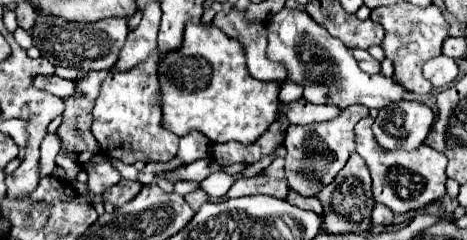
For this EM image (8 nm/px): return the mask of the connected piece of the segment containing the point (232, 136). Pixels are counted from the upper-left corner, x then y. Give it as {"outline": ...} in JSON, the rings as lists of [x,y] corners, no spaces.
{"outline":[[[186,23],[184,39],[178,49],[168,53],[158,53],[158,81],[160,81],[160,105],[162,105],[162,127],[172,131],[178,137],[188,135],[190,131],[198,131],[210,141],[238,141],[238,143],[254,143],[278,117],[276,101],[280,93],[280,83],[274,81],[258,81],[254,79],[244,61],[244,53],[238,41],[228,39],[214,23]]]}

